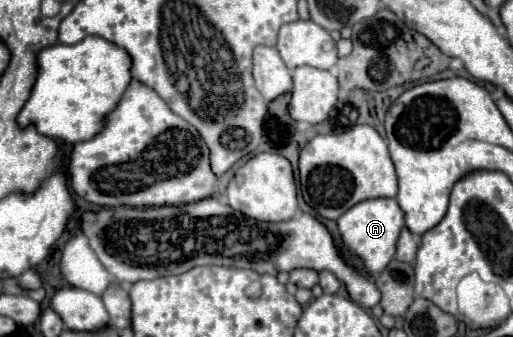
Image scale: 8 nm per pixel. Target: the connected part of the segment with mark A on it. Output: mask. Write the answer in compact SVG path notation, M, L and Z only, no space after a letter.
M376 198L358 202L338 218L338 230L342 234L344 244L352 254L364 260L366 272L370 274L378 274L394 258L396 242L402 228L404 228L404 212L394 198Z

